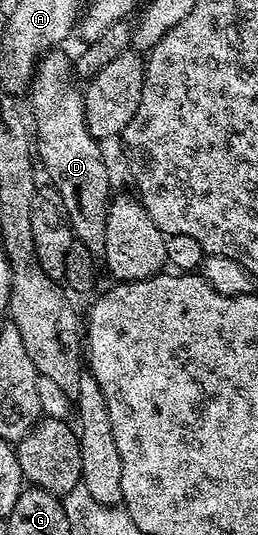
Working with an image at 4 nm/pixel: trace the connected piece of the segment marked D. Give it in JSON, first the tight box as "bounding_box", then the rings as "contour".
{"bounding_box":[28,49,112,257],"contour":[[[62,49],[47,51],[38,60],[38,65],[34,68],[34,78],[28,88],[28,95],[34,98],[32,127],[36,132],[36,155],[40,160],[41,170],[43,167],[50,178],[47,180],[60,193],[60,201],[64,201],[64,209],[68,213],[75,240],[83,242],[93,256],[102,257],[112,198],[110,171],[106,168],[105,157],[102,156],[103,144],[94,139],[85,124],[84,91],[81,86],[77,87],[71,56],[66,56],[64,52]]]}

